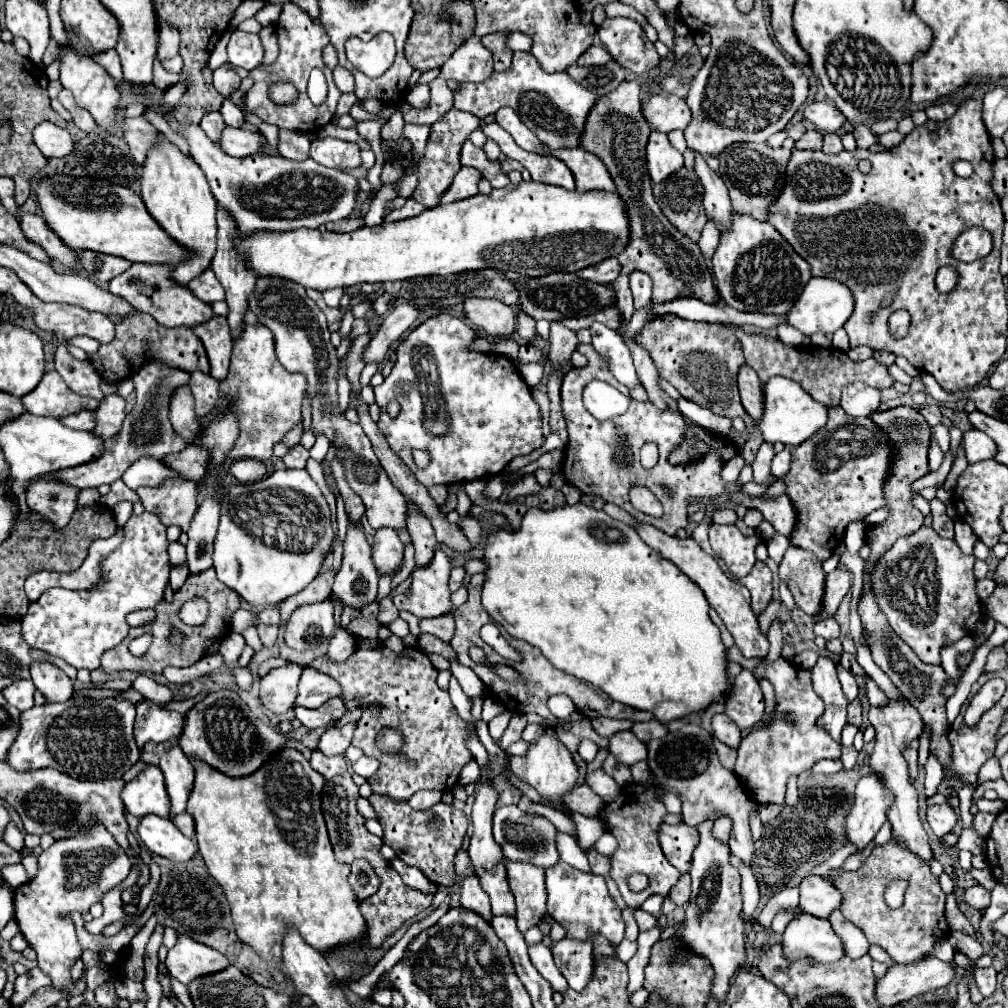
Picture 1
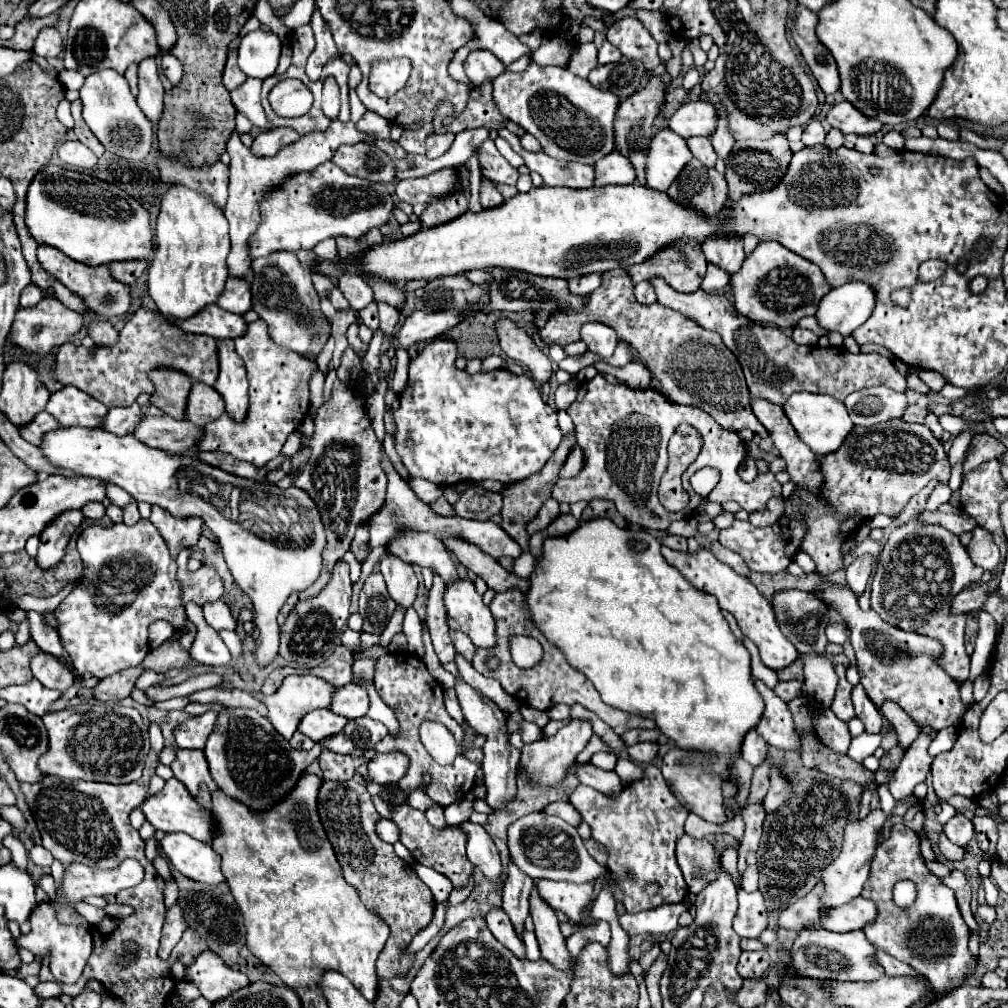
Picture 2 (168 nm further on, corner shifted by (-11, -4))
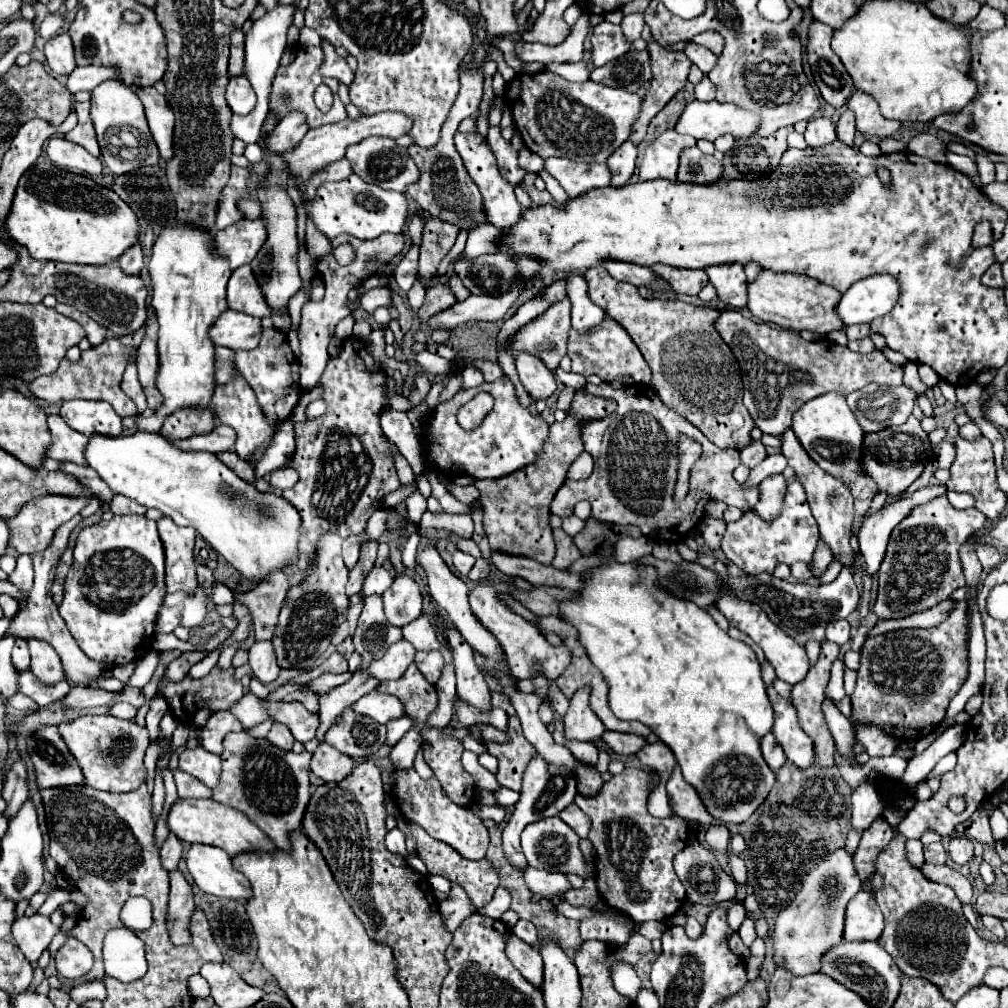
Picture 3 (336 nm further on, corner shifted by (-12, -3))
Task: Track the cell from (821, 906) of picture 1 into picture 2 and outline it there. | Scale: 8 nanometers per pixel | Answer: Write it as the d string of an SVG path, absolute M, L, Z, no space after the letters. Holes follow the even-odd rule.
M853 898L851 902L837 906L837 908L827 908L823 910L819 922L823 928L831 932L851 932L851 930L861 930L863 924L869 924L875 920L875 904L867 898Z

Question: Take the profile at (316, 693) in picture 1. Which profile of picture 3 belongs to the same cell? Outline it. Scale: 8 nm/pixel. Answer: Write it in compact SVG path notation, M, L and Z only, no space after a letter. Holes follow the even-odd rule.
M372 691L372 693L364 695L364 699L356 701L352 705L352 709L360 711L366 717L376 719L382 725L386 725L392 719L400 719L406 715L406 709L404 709L400 699L396 699L394 695L380 693L380 691Z

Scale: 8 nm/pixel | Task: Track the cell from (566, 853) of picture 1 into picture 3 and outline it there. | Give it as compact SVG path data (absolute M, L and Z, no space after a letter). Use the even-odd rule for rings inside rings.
M622 961L614 963L612 981L614 981L616 991L618 991L620 995L624 995L626 999L630 999L632 1005L636 1005L636 997L638 997L638 993L640 993L642 983L640 983L634 967L630 967L630 965L622 963Z

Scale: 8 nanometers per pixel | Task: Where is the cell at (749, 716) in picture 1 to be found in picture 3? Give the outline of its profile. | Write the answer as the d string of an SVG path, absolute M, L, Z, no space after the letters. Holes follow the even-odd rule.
M772 685L768 687L768 697L774 707L774 719L776 719L772 733L784 747L786 757L800 769L812 767L816 763L814 741L800 729L796 719L796 709L792 707L790 701L780 697Z

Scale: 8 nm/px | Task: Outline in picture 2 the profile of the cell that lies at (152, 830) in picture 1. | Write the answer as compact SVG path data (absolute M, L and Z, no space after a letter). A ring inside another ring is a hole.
M169 832L159 844L167 860L183 876L205 884L219 884L225 880L221 872L221 856L207 842L193 840L183 832Z

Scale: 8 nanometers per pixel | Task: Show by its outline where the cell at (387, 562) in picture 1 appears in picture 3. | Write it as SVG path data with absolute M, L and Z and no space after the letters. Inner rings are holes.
M408 575L396 577L392 587L382 593L382 599L386 619L396 627L404 627L422 615L420 587Z

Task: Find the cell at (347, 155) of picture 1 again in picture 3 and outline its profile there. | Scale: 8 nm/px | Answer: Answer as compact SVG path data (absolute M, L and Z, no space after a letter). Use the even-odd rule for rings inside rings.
M368 137L362 143L348 147L346 159L350 161L354 173L360 179L364 179L366 183L378 185L382 189L390 189L390 191L404 193L408 189L408 185L416 183L420 177L420 171L418 171L416 163L412 161L412 157L408 155L406 147L400 147L394 139L388 139L388 137Z

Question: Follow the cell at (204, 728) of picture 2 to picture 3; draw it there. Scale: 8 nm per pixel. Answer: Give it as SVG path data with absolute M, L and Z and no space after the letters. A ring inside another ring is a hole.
M218 711L216 715L212 715L208 719L208 723L198 729L200 737L202 737L202 747L212 751L214 755L220 755L222 753L222 741L226 737L226 733L230 731L242 731L242 723L228 711Z

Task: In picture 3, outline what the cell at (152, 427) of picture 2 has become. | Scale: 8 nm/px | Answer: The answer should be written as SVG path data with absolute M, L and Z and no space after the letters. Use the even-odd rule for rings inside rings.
M228 425L214 427L212 433L206 435L194 435L192 439L182 439L178 443L184 451L208 451L208 453L222 453L232 451L236 443L236 431Z

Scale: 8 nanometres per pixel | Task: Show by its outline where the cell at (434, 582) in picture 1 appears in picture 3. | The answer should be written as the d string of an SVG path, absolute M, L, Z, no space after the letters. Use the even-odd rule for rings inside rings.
M478 585L474 591L470 591L470 607L478 615L480 623L488 631L492 631L496 635L496 639L500 639L500 645L504 647L504 655L508 659L510 671L512 671L512 675L516 675L516 679L532 679L536 675L544 675L546 679L554 681L568 669L570 659L572 659L570 649L564 643L558 647L550 645L544 639L544 635L530 621L516 615L500 599L500 593L492 585Z

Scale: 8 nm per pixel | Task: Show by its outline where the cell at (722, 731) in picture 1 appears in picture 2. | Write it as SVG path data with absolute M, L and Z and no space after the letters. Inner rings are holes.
M749 730L743 738L739 756L747 760L751 766L759 766L767 758L767 742L761 740L755 730Z

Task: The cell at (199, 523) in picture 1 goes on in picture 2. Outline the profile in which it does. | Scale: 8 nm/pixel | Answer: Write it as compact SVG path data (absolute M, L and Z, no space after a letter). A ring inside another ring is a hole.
M201 566L187 578L179 576L179 582L183 584L183 604L189 600L205 604L223 596L223 580L217 574L215 566Z

